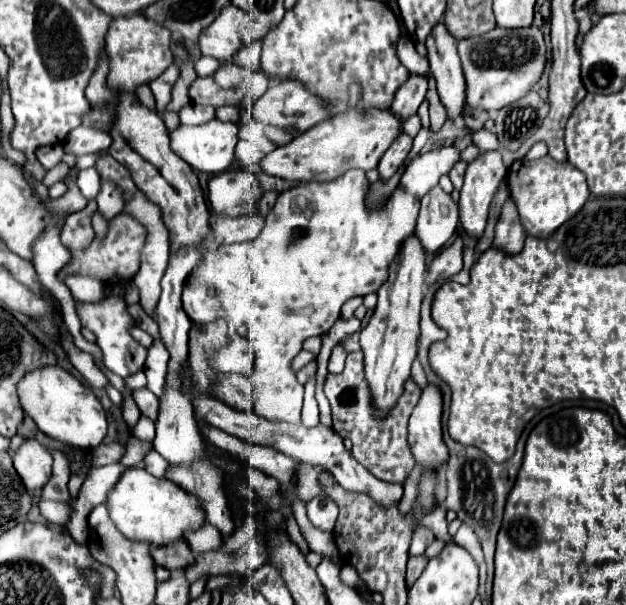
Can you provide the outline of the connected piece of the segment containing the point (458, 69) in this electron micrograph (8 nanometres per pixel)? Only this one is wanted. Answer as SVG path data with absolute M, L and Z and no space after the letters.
M440 22L432 30L432 36L428 36L426 46L428 46L428 62L438 82L440 100L448 110L448 118L456 120L462 116L466 106L466 80L456 50L456 42Z

